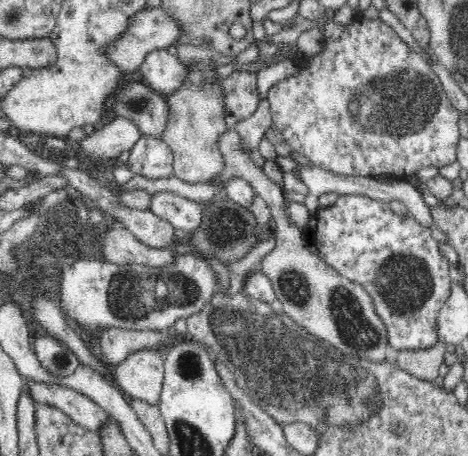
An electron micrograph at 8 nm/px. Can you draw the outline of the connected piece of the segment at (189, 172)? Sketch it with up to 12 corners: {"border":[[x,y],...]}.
{"border":[[187,35],[171,48],[188,75],[166,95],[161,138],[174,176],[212,182],[227,53]]}

